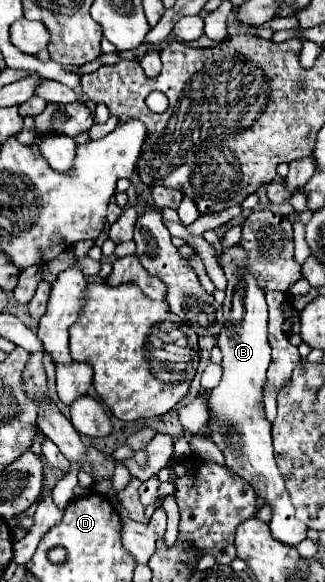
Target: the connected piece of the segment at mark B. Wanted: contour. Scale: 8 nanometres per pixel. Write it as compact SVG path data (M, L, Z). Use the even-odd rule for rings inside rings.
M241 245L223 247L219 261L227 277L227 297L223 301L225 327L217 337L223 353L223 379L209 397L211 407L211 439L225 455L227 467L251 483L255 493L271 505L271 535L285 545L299 545L307 537L307 527L295 517L295 507L285 489L283 475L277 469L271 443L271 423L265 419L261 405L261 389L265 385L265 371L271 363L271 347L267 343L267 303L265 293L247 271L247 251Z

